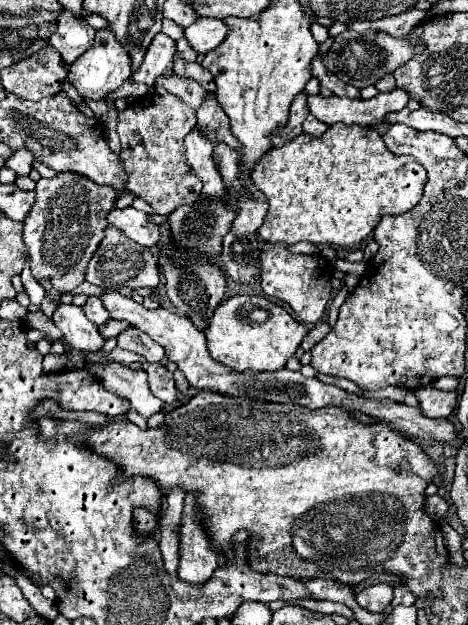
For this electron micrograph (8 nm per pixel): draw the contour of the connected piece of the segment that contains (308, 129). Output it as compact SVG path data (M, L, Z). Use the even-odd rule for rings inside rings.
M309 114L309 116L305 118L305 122L303 122L303 132L305 132L305 134L321 136L325 130L327 130L327 124L323 124L323 122L315 120L315 116L311 116L311 114Z

